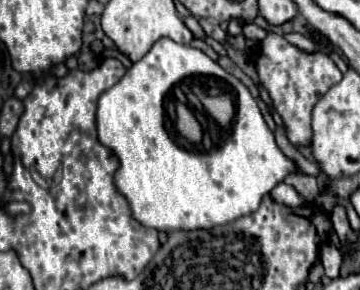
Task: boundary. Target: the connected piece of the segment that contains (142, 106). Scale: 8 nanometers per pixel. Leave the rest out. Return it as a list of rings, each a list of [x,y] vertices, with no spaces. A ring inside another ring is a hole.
[[[171,38],[157,40],[153,48],[139,62],[135,62],[113,88],[101,94],[97,104],[97,136],[99,142],[111,148],[119,158],[119,170],[115,172],[115,188],[121,196],[127,198],[133,218],[147,228],[163,232],[209,230],[253,214],[259,208],[261,198],[269,194],[279,182],[283,182],[287,174],[297,170],[297,166],[277,148],[273,132],[267,128],[263,114],[249,90],[201,50],[187,44],[177,44]],[[189,76],[217,76],[233,88],[237,112],[231,122],[229,136],[221,136],[221,142],[201,142],[185,146],[169,130],[165,96],[173,90],[173,86],[177,86],[183,78]]]

